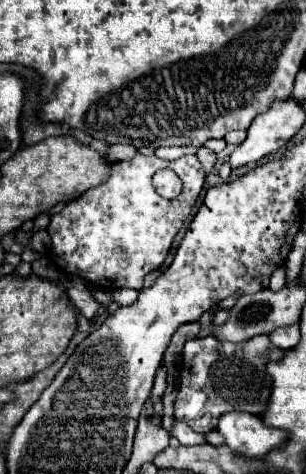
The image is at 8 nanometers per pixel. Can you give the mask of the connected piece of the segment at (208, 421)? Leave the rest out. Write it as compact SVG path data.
M214 335L188 341L182 353L174 419L188 423L198 433L208 433L216 427L216 419L224 411L246 411L260 415L264 411L264 403L268 401L270 389L270 379L264 367L270 359L280 359L280 355L284 355L284 351L272 345L268 335L256 335L240 343L220 341Z

